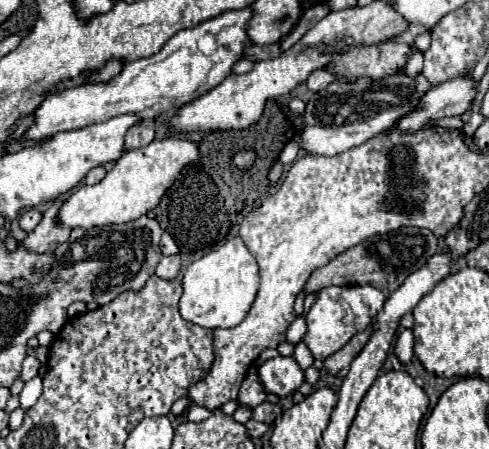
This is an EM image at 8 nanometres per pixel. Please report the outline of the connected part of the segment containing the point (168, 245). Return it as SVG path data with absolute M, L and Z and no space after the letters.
M162 233L162 239L160 239L160 249L162 249L162 255L176 255L178 253L178 245L174 243L174 239L170 237L170 233Z

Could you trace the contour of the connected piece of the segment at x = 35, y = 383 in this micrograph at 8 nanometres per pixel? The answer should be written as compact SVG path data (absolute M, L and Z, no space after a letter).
M40 377L30 379L30 381L24 385L22 393L20 393L20 407L22 407L22 409L30 409L30 407L38 401L40 393L42 393L42 379L40 379Z

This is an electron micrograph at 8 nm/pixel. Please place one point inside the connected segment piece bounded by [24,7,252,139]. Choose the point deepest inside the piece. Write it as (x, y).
(191, 63)

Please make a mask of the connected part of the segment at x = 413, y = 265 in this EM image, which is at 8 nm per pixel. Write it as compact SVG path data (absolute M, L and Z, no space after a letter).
M404 227L400 231L390 231L386 235L374 235L366 239L364 243L340 253L328 265L318 267L310 275L304 289L306 293L314 293L328 285L358 283L358 285L372 285L380 289L382 293L390 295L392 291L396 291L396 287L400 287L400 283L404 283L408 275L412 275L412 271L418 271L420 267L424 267L424 263L428 263L428 259L436 255L436 251L438 251L438 237L428 229Z

